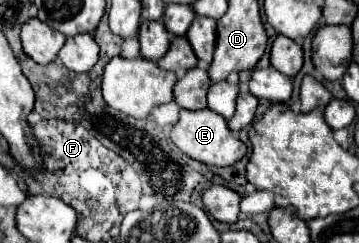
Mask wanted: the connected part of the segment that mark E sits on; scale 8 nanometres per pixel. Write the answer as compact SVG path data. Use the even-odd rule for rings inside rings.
M181 109L181 117L171 131L171 141L185 155L189 155L189 157L193 157L205 165L215 165L215 167L233 165L239 159L243 159L247 153L247 147L243 145L243 141L235 133L231 133L231 129L227 127L227 121L209 109L201 109L201 111Z

